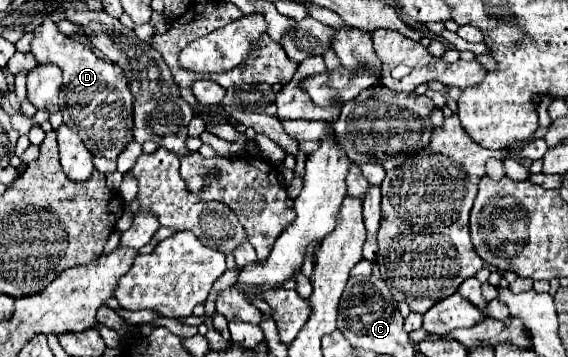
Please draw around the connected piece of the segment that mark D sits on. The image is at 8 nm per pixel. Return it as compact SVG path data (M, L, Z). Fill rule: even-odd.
M49 18L39 30L35 30L31 52L39 64L51 62L63 72L63 86L59 94L63 122L81 136L87 150L115 160L125 146L133 142L133 106L129 102L129 88L123 70L99 58L87 44L61 34L57 24Z

